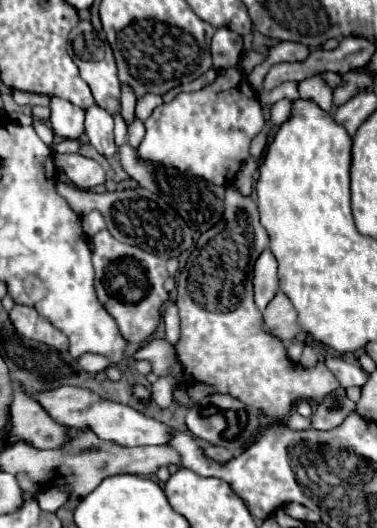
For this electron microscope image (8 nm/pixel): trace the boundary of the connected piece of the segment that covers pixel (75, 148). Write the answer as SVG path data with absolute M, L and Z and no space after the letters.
M64 139L58 145L54 145L56 153L78 153L82 147L82 143L78 139Z

